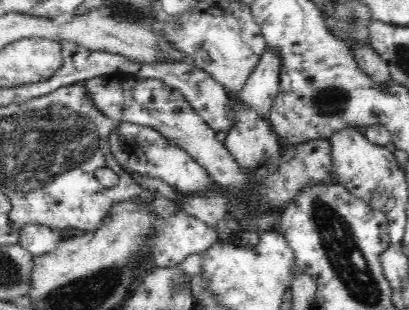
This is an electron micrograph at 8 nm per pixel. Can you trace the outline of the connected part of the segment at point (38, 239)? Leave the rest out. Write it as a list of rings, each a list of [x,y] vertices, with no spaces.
[[[30,223],[20,232],[19,245],[33,256],[51,253],[64,241],[65,235],[49,227]]]

